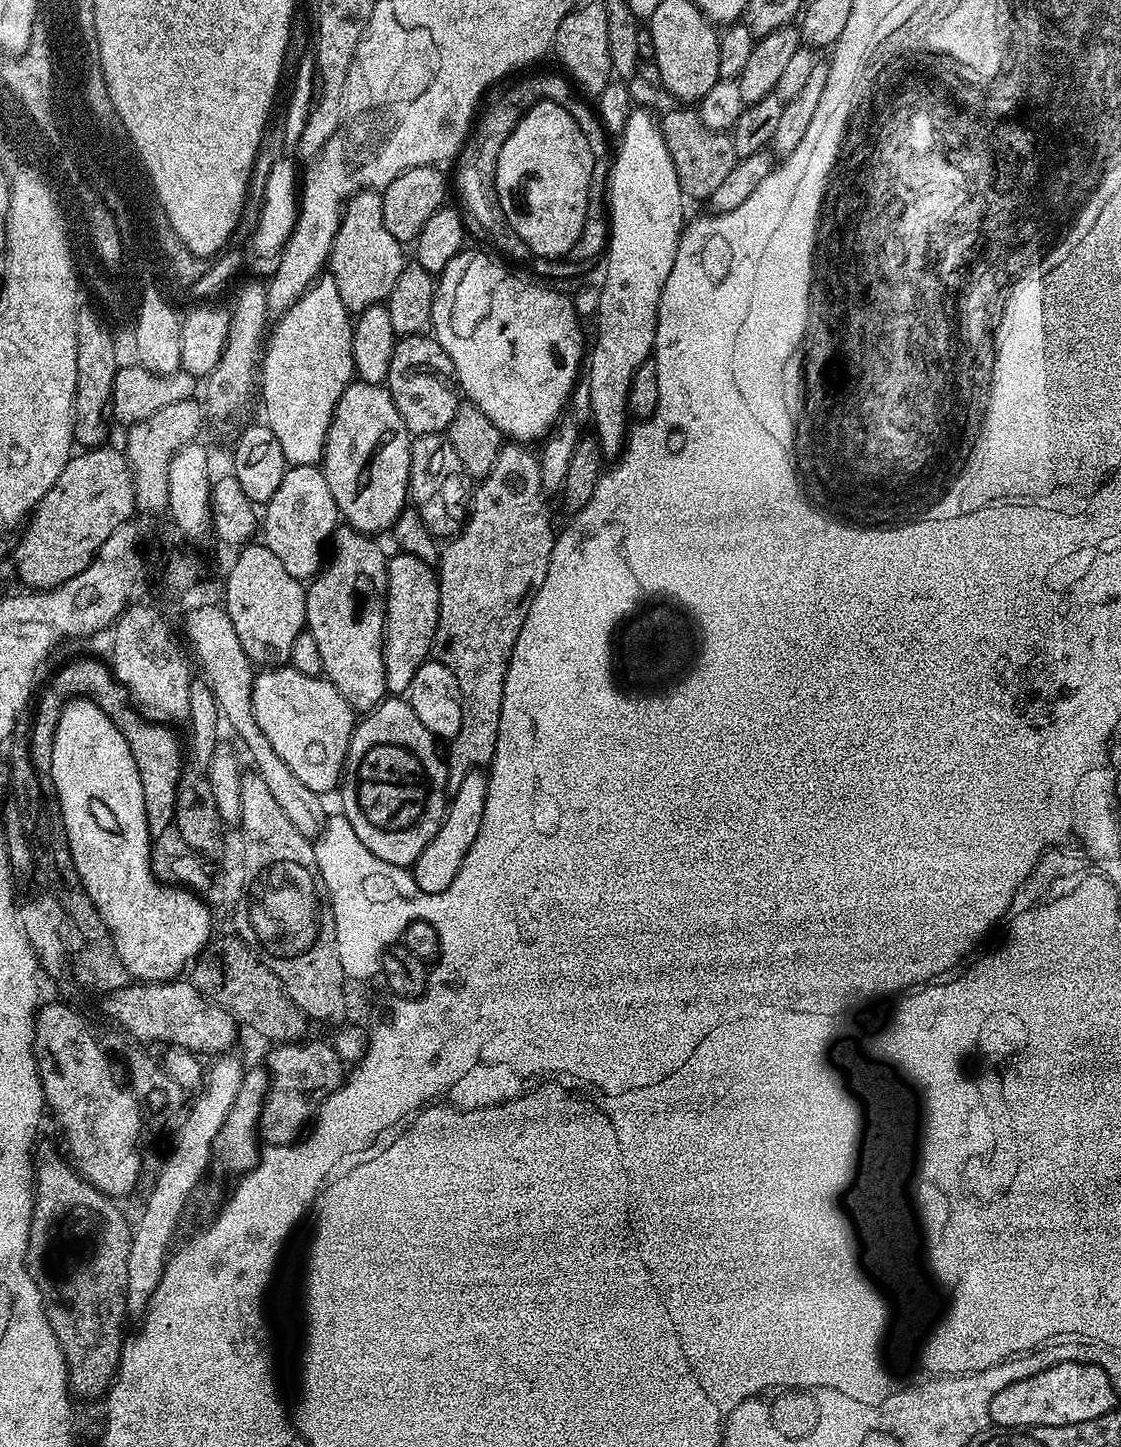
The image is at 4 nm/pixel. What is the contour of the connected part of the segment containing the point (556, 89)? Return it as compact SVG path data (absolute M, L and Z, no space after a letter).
M564 74L560 76L532 76L529 80L524 80L521 84L512 84L505 92L500 92L492 101L487 101L488 109L479 113L470 135L476 140L496 140L496 142L506 142L518 124L524 117L524 112L535 106L539 100L552 100L558 106L562 106L578 122L582 134L586 134L586 142L593 146L600 146L610 140L609 133L605 132L600 125L600 117L596 115L593 105L576 97L577 89L570 83L569 77Z

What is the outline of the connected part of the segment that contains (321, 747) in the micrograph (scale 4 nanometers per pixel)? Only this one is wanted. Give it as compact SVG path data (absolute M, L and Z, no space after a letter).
M291 666L264 668L255 673L252 682L252 705L259 729L262 734L266 734L278 758L282 758L282 762L290 766L294 775L317 794L335 793L342 783L350 738L358 723L357 713L350 706L350 702L346 702L346 698L338 694L336 687L326 678L307 676Z

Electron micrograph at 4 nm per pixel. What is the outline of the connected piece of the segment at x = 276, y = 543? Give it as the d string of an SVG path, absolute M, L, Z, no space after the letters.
M291 465L285 471L274 498L262 508L262 543L281 560L283 568L301 582L311 581L326 560L326 549L342 517L330 494L323 467Z

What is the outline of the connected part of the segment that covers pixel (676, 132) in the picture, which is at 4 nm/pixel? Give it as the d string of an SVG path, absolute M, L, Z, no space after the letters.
M690 106L674 107L664 116L661 115L663 140L667 142L667 150L670 151L675 173L678 174L679 188L683 190L684 196L691 201L704 202L714 194L738 161L732 137L725 131L704 126L697 109Z

